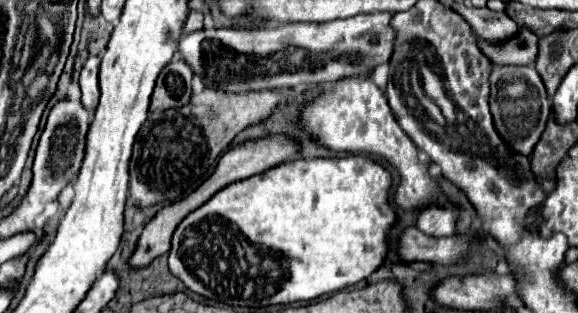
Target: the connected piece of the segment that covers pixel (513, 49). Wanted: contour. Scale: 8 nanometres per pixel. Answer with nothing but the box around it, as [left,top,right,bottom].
[478,28,538,64]

